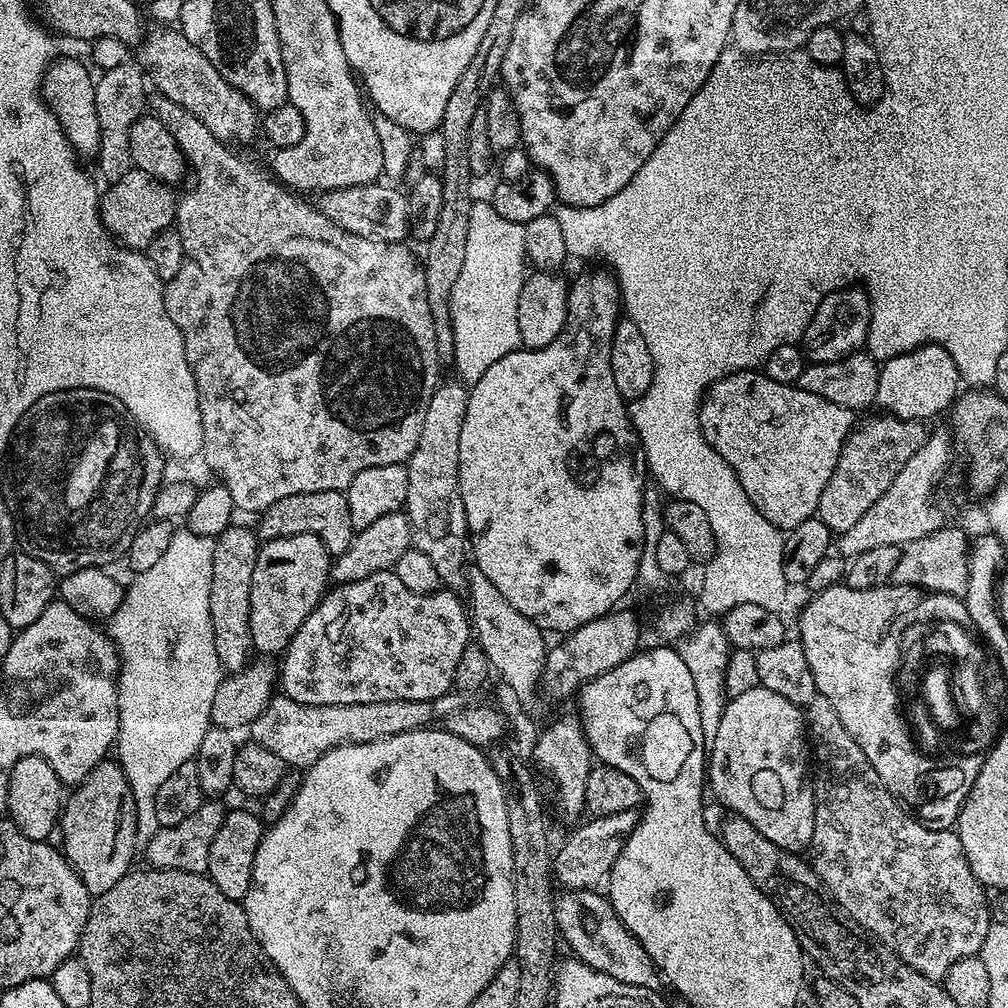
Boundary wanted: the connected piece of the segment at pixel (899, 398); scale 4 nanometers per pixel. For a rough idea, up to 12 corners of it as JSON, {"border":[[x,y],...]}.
{"border":[[942,346],[880,364],[876,404],[928,422],[962,381]]}

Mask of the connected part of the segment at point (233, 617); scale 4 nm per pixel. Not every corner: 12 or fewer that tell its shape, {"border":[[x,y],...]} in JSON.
{"border":[[255,531],[215,537],[214,650],[225,673],[248,667]]}

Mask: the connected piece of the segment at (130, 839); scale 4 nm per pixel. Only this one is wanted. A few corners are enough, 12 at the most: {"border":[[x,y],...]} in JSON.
{"border":[[115,759],[94,766],[58,821],[88,895],[133,867],[136,807]]}

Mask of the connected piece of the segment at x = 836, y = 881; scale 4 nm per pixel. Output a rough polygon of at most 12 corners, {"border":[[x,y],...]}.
{"border":[[830,698],[806,705],[810,863],[940,982],[988,933],[955,831],[889,792]]}

